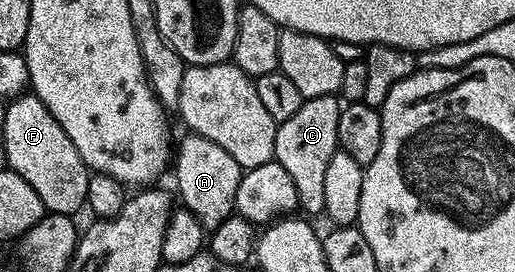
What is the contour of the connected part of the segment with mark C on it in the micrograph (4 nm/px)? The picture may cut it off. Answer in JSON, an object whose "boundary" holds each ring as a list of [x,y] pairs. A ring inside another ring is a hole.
{"boundary":[[[336,96],[310,97],[302,100],[299,111],[295,111],[291,119],[280,122],[277,127],[273,156],[295,182],[298,206],[309,213],[321,215],[325,212],[323,182],[331,155],[339,152],[337,136],[342,108],[342,102]]]}

